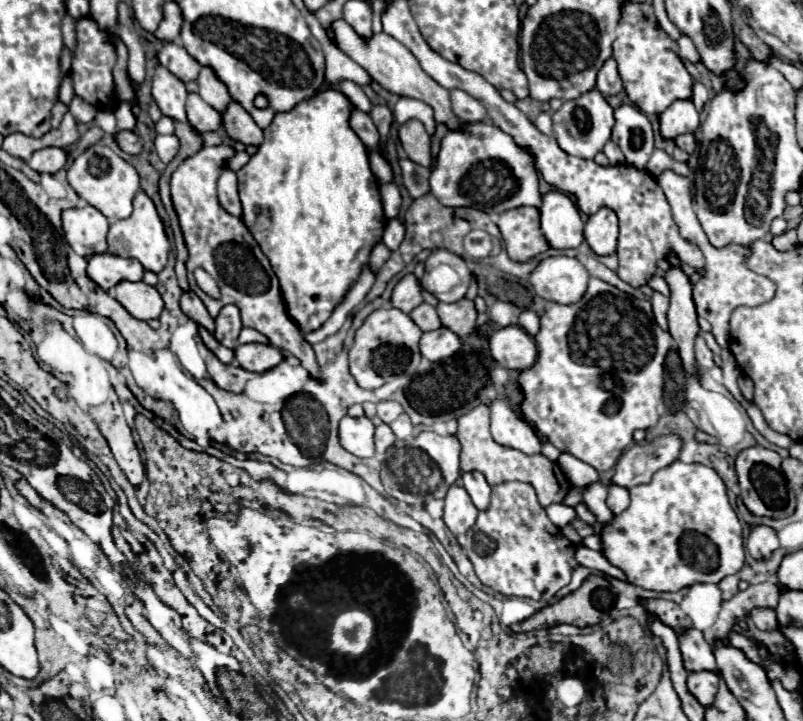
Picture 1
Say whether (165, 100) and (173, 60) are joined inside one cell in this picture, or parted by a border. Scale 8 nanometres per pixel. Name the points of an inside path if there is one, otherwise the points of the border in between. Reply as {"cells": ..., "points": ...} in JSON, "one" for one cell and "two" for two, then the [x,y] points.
{"cells":"two","points":[[159,65],[164,66],[164,68],[172,72],[172,74],[174,74],[176,78],[179,78],[183,83],[185,83]]}

